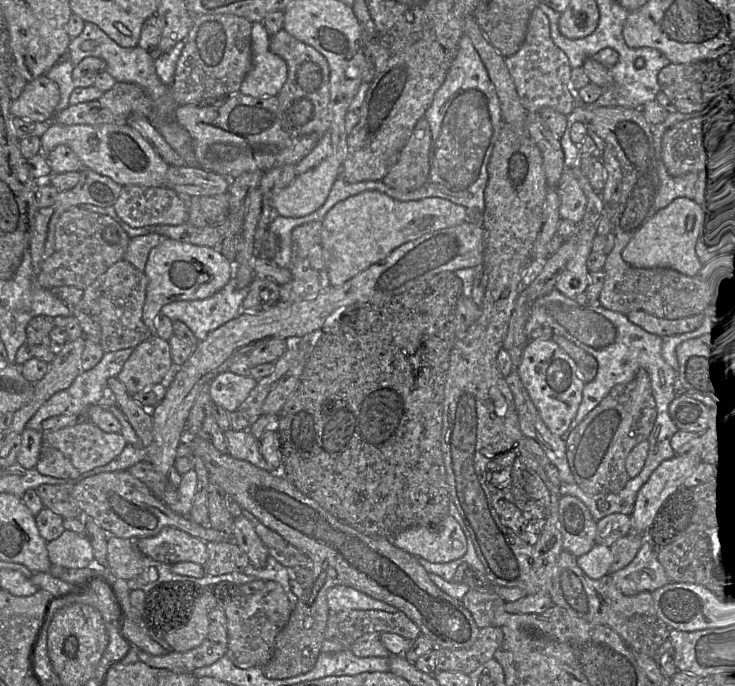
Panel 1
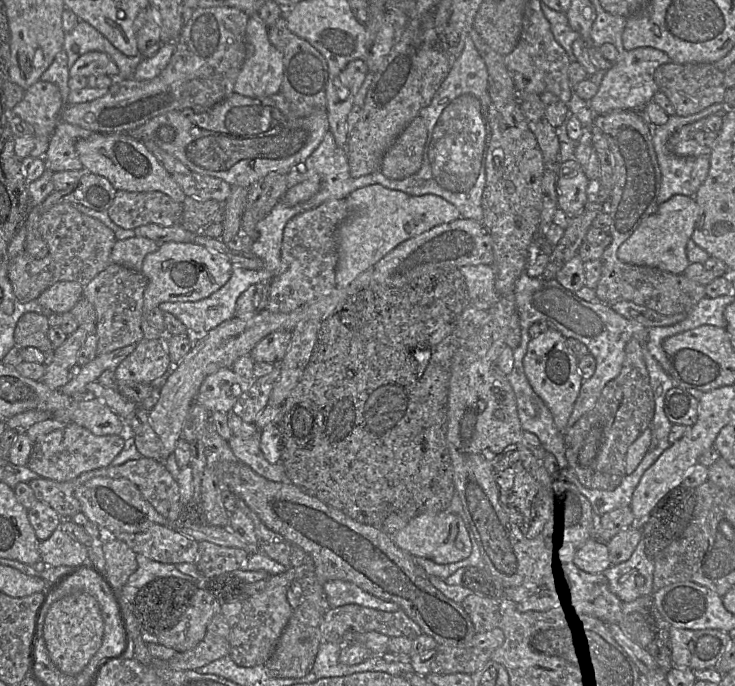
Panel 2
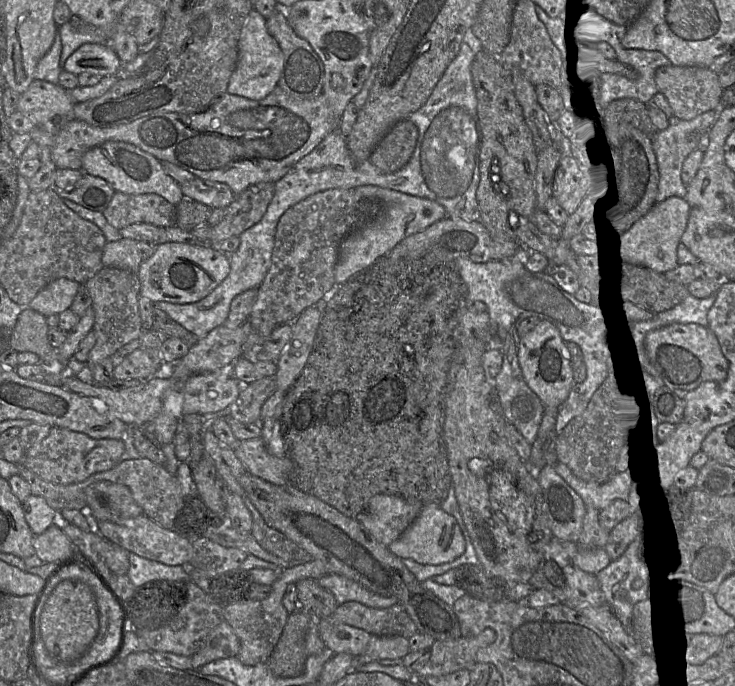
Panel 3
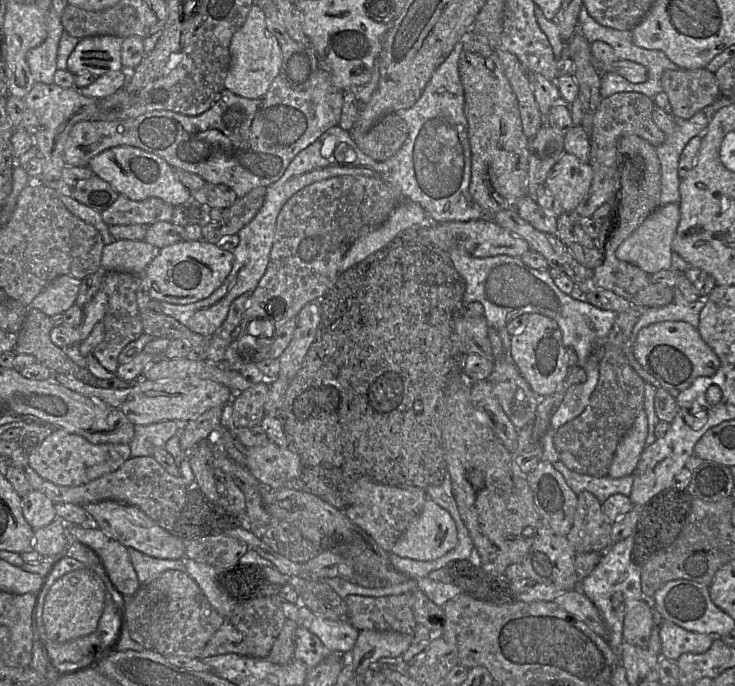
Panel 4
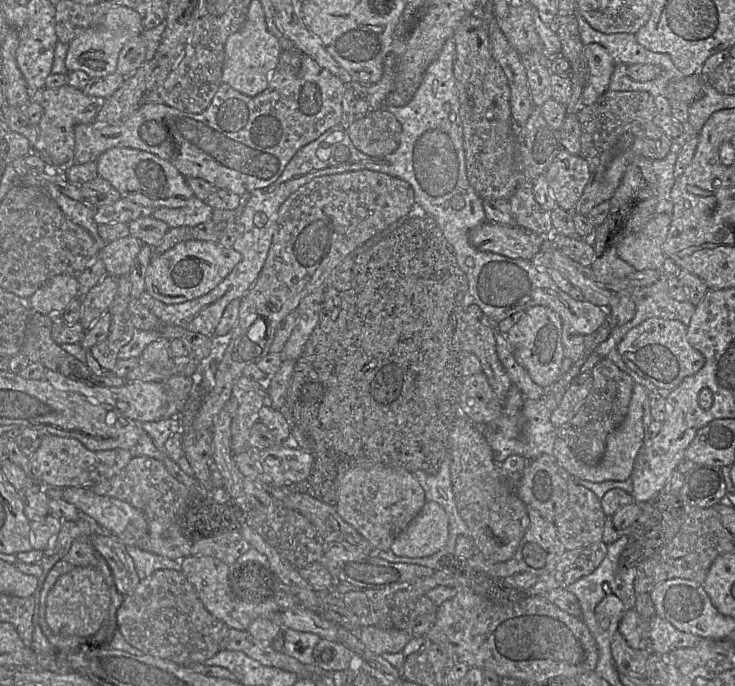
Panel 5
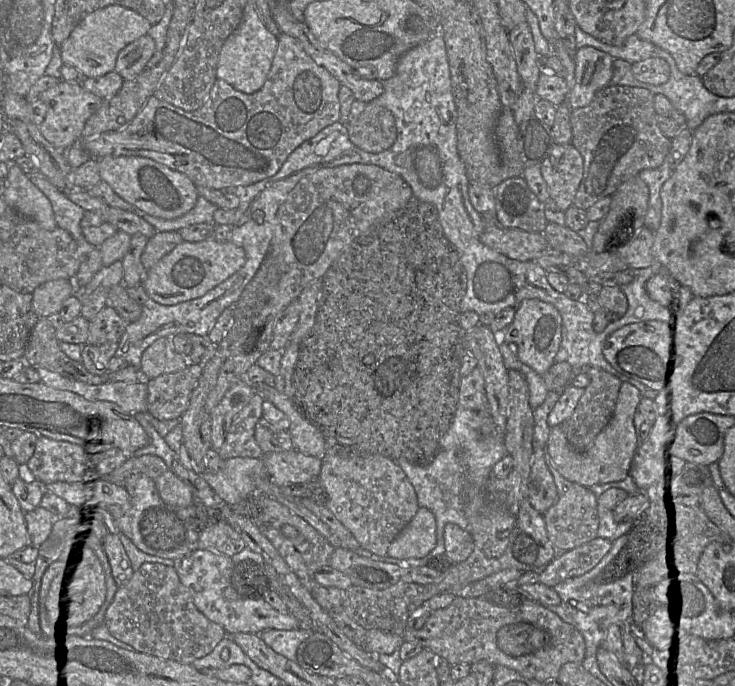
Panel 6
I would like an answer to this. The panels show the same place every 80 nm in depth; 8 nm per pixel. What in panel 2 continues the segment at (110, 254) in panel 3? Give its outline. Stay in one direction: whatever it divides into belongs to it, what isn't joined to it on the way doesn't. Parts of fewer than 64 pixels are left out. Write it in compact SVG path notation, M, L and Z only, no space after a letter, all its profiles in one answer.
M144 237L117 240L111 251L111 261L141 272L145 256L155 252L158 248L157 242Z

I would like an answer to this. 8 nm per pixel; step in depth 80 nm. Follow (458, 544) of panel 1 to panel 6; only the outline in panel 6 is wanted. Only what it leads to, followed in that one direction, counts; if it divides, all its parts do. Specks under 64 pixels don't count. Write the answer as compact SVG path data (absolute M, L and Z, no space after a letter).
M419 507L415 516L390 543L387 556L405 559L422 558L436 545L436 520L425 507Z

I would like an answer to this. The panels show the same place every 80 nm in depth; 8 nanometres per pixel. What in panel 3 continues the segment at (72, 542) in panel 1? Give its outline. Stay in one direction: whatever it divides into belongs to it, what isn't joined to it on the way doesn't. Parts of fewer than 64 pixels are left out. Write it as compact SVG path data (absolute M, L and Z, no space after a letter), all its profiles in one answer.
M54 523L42 534L34 535L33 548L43 563L69 562L77 556L77 549L65 535L61 523Z

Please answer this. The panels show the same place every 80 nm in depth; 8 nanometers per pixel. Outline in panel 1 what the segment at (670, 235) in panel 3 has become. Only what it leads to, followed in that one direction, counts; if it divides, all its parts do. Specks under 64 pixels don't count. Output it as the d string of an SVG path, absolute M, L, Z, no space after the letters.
M678 197L668 206L658 210L631 238L621 252L622 259L637 268L671 268L688 276L699 274L702 268L695 244L700 235L703 209L699 202Z

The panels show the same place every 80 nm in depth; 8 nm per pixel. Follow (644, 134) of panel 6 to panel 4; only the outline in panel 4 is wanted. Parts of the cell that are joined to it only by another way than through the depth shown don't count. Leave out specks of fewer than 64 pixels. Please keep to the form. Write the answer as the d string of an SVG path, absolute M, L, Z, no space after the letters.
M620 92L602 98L593 119L590 137L590 164L593 176L590 188L577 205L570 212L572 218L579 221L581 218L591 217L595 210L604 202L613 202L620 188L620 171L617 143L619 139L628 134L635 134L654 147L661 145L666 138L665 133L654 123L652 111L653 98L639 92Z

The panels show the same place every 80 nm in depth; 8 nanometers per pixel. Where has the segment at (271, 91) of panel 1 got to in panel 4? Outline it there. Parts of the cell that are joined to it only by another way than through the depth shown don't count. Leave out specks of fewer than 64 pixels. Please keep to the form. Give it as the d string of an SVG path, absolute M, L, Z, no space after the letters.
M253 4L246 21L232 36L229 46L231 61L225 88L248 99L258 99L269 89L281 72L282 52L277 39L266 27L263 9Z

